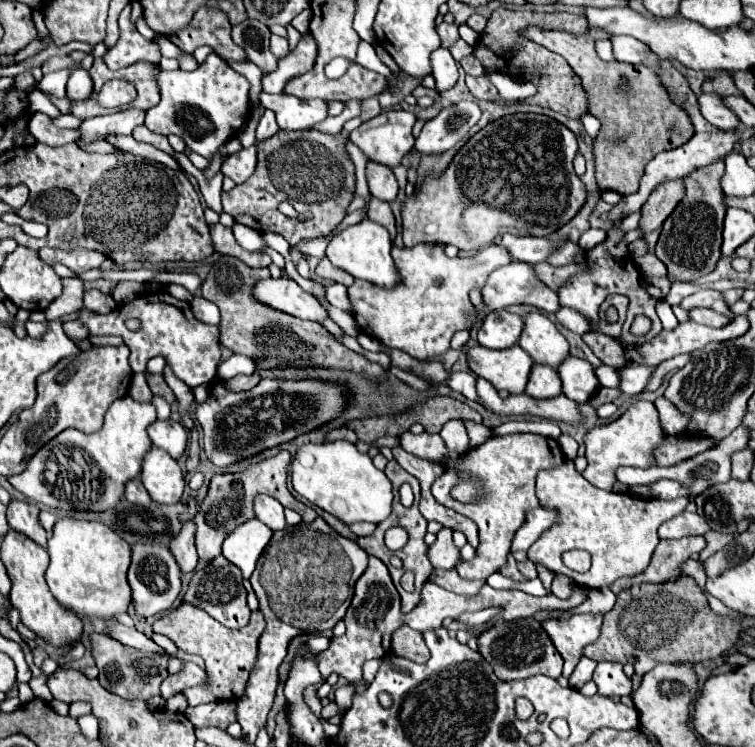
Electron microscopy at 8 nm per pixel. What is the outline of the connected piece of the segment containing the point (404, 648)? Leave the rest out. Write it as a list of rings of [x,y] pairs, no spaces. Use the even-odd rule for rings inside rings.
[[[402,625],[400,631],[392,633],[392,651],[398,657],[406,657],[418,663],[424,663],[430,655],[422,633],[410,629],[408,625]]]

